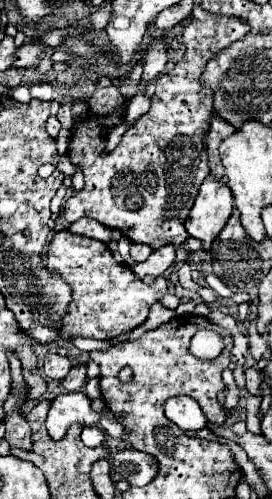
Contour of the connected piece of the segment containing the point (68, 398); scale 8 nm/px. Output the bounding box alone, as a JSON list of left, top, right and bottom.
[47,392,101,440]

